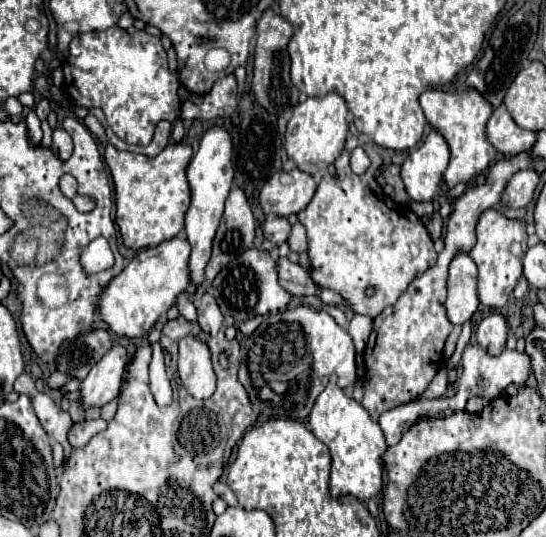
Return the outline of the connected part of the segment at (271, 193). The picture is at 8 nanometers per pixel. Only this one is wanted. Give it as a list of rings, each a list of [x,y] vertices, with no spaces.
[[[299,168],[291,170],[291,182],[289,174],[275,172],[261,188],[259,192],[259,204],[265,212],[265,216],[281,216],[287,218],[289,214],[299,214],[307,208],[309,200],[315,194],[315,180],[313,176],[305,174]]]

